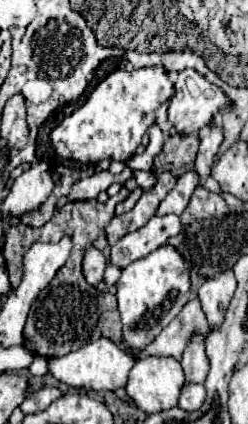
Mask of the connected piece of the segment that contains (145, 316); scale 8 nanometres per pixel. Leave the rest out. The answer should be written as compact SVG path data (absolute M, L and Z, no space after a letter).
M162 245L144 259L122 269L118 287L118 309L122 317L122 341L130 349L144 349L190 301L190 273L182 255L172 245Z

